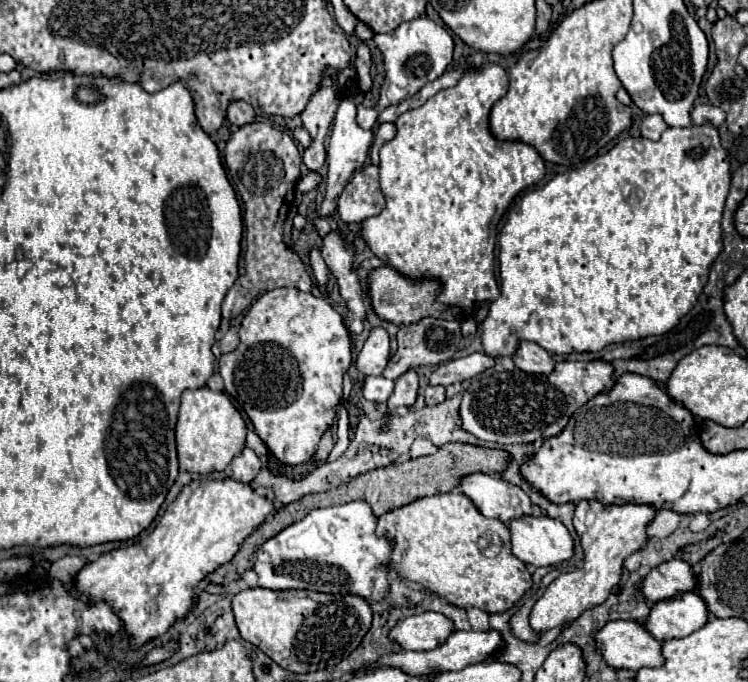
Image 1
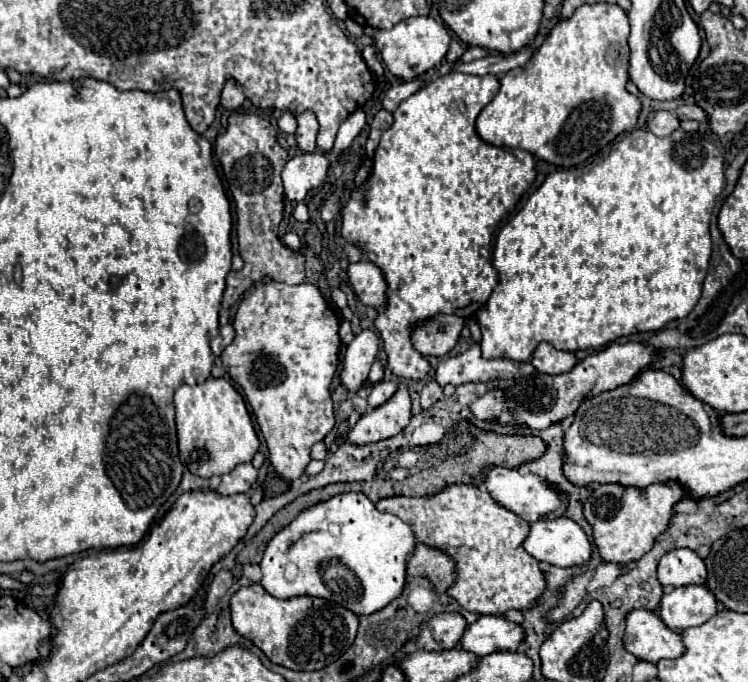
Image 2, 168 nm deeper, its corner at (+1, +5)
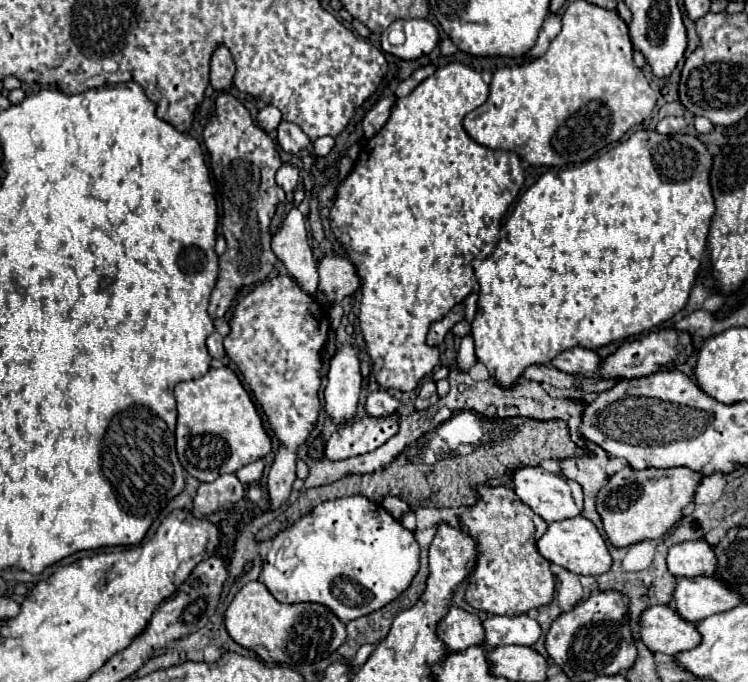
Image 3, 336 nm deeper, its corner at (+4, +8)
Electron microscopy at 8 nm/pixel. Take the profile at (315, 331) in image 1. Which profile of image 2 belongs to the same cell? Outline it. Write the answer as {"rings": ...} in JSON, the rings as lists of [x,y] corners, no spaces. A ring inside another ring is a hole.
{"rings":[[[266,282],[256,286],[238,306],[234,318],[236,338],[222,352],[222,364],[226,374],[242,388],[262,436],[268,446],[268,456],[274,470],[284,480],[298,480],[310,462],[310,448],[334,428],[334,410],[330,398],[330,384],[338,368],[340,352],[340,322],[328,308],[320,290],[308,282],[304,284],[282,284]]]}

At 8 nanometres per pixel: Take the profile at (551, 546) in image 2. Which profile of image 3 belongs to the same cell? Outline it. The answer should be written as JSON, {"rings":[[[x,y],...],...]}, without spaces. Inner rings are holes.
{"rings":[[[581,515],[575,519],[551,523],[547,533],[537,541],[537,549],[551,563],[561,565],[561,567],[565,567],[573,573],[579,573],[579,575],[601,575],[601,573],[607,573],[613,565],[613,557],[609,555],[607,543],[601,537],[599,529],[589,519],[585,519]]]}

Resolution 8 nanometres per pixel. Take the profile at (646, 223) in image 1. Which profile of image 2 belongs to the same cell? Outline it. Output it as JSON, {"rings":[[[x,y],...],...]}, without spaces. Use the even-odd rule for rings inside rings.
{"rings":[[[680,128],[666,138],[658,138],[650,130],[632,130],[612,146],[610,154],[604,160],[594,160],[584,168],[576,166],[576,168],[552,172],[544,180],[544,184],[534,194],[530,194],[530,198],[520,208],[520,212],[498,232],[494,256],[492,256],[492,266],[498,272],[498,286],[494,288],[486,306],[482,306],[482,310],[476,314],[482,330],[482,344],[480,344],[482,356],[528,362],[530,354],[540,342],[548,342],[556,350],[576,352],[576,350],[606,346],[608,342],[620,336],[628,336],[636,332],[654,332],[664,328],[672,320],[686,318],[690,310],[696,306],[696,302],[700,300],[702,282],[706,278],[710,254],[712,254],[710,216],[712,216],[716,198],[722,194],[724,186],[726,186],[724,154],[718,150],[718,146],[714,146],[700,132],[684,132]]]}

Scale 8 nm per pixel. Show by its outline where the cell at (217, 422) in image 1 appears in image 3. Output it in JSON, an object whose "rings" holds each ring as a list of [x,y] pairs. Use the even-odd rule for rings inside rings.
{"rings":[[[231,367],[209,369],[207,375],[183,381],[175,387],[177,399],[177,455],[183,469],[199,481],[215,481],[223,473],[235,473],[247,463],[263,459],[271,451],[271,437],[251,401],[247,389]]]}

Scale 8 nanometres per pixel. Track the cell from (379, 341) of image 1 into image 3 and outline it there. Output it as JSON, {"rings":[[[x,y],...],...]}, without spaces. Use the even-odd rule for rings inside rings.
{"rings":[[[347,345],[329,363],[329,383],[325,387],[325,413],[339,425],[351,421],[357,413],[361,393],[361,373],[357,351]]]}

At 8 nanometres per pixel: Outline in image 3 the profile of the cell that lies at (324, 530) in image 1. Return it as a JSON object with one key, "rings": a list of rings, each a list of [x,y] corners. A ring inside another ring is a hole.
{"rings":[[[355,495],[325,501],[275,535],[261,579],[279,603],[321,603],[347,623],[397,599],[417,569],[419,545],[413,533],[381,505]]]}

